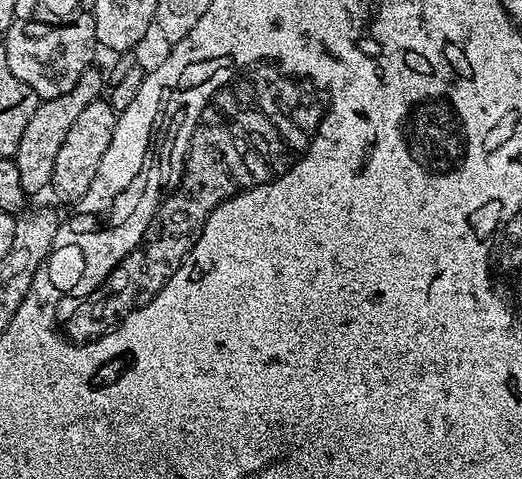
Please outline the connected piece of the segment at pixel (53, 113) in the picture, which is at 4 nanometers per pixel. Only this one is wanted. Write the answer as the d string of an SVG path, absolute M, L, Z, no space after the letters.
M86 74L70 90L70 94L62 94L58 98L41 100L40 105L30 114L30 122L26 122L26 130L22 133L22 142L18 142L18 150L15 154L16 165L18 166L18 178L22 178L22 190L26 194L40 192L49 187L54 174L54 162L58 159L58 149L62 146L62 141L66 138L66 133L70 131L70 126L74 126L74 121L78 119L78 114L90 106L90 102L101 99L100 80L93 74Z

